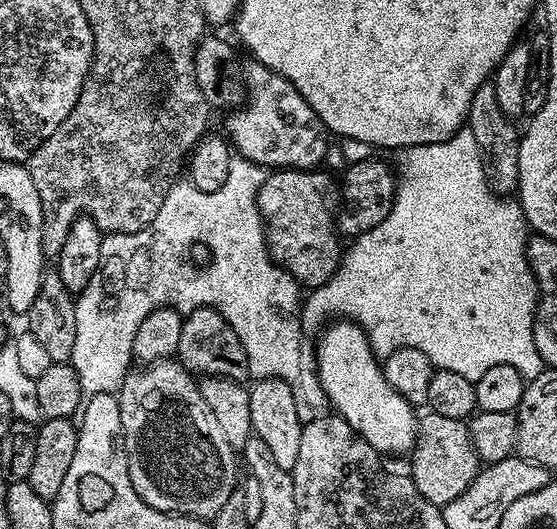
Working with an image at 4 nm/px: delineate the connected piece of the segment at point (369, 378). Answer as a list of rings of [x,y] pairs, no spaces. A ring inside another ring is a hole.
[[[332,322],[322,328],[319,337],[319,344],[316,345],[315,351],[313,350],[314,372],[319,377],[319,384],[323,386],[323,392],[327,395],[327,403],[335,406],[332,407],[334,414],[344,419],[373,450],[384,456],[403,454],[406,456],[414,451],[417,434],[416,408],[409,401],[405,401],[405,397],[401,397],[401,393],[397,393],[393,389],[393,385],[389,385],[389,381],[385,381],[385,373],[380,360],[373,353],[371,342],[367,340],[366,333],[359,328],[358,323]]]

